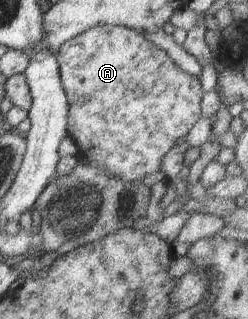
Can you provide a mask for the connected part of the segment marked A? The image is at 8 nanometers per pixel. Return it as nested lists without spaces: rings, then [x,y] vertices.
[[[121,25],[94,26],[93,28],[82,32],[80,35],[74,36],[65,44],[62,44],[62,47],[58,50],[56,56],[61,83],[67,98],[67,103],[69,104],[67,134],[74,139],[79,150],[78,156],[83,163],[104,168],[112,177],[116,177],[127,183],[132,183],[134,181],[141,182],[146,175],[153,175],[154,173],[162,174],[159,170],[162,157],[172,150],[176,139],[180,136],[186,136],[202,117],[200,107],[205,92],[202,90],[198,77],[193,77],[182,71],[182,69],[172,61],[165,50],[161,50],[152,42],[146,40],[144,35],[140,35],[134,30],[125,28]]]

